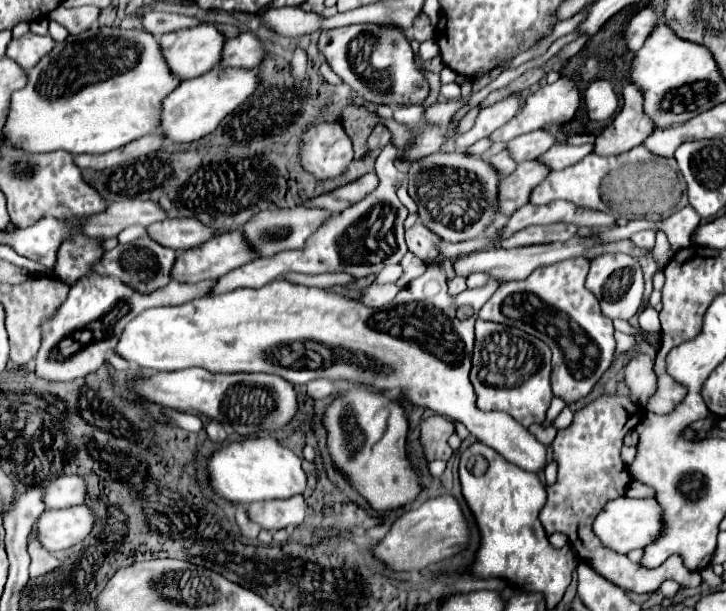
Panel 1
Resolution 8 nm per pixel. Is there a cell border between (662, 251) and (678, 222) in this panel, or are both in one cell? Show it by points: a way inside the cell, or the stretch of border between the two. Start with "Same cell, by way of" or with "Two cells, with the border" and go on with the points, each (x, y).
Two cells, with the border (660, 228), (667, 234), (671, 249), (674, 252)

